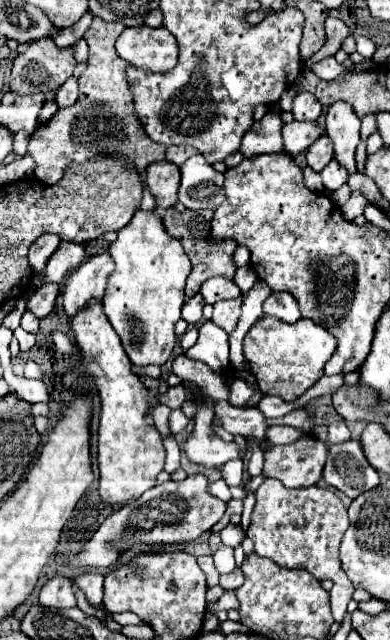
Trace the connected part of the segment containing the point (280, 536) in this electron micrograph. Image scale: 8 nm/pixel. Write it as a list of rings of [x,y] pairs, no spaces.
[[[264,478],[256,490],[256,506],[250,516],[246,536],[254,542],[258,556],[272,558],[282,568],[304,568],[316,580],[332,580],[332,616],[342,622],[346,606],[352,600],[354,586],[340,568],[340,540],[348,528],[348,514],[344,502],[328,488],[292,488],[286,490],[282,482]]]

